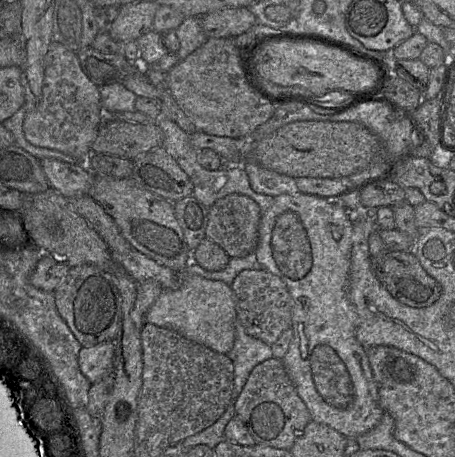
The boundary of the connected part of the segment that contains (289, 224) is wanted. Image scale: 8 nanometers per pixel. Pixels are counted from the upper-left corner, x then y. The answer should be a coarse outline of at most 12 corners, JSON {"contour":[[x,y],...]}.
{"contour":[[282,194],[255,250],[293,300],[282,364],[347,439],[384,411],[349,297],[354,224]]}

